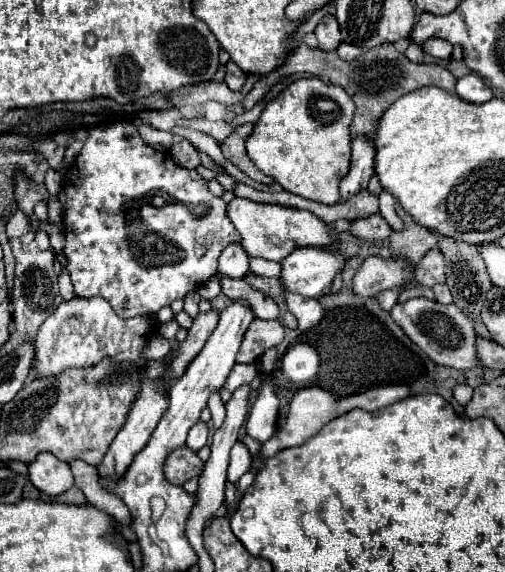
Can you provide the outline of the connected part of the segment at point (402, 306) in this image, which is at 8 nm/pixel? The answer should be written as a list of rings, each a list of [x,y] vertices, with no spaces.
[[[420,297],[420,299],[410,299],[406,303],[396,303],[390,315],[394,317],[394,321],[398,321],[402,331],[410,337],[410,341],[414,341],[432,361],[460,371],[480,365],[474,351],[474,337],[476,337],[474,325],[456,305],[440,305],[436,301]]]

